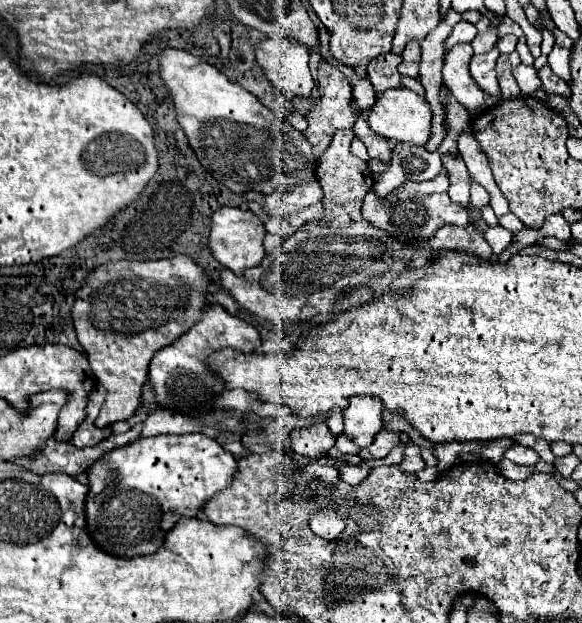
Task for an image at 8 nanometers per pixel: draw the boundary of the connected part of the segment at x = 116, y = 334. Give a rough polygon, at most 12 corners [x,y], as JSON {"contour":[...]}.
{"contour":[[191,258],[111,262],[71,314],[107,428],[141,406],[147,364],[201,318]]}

